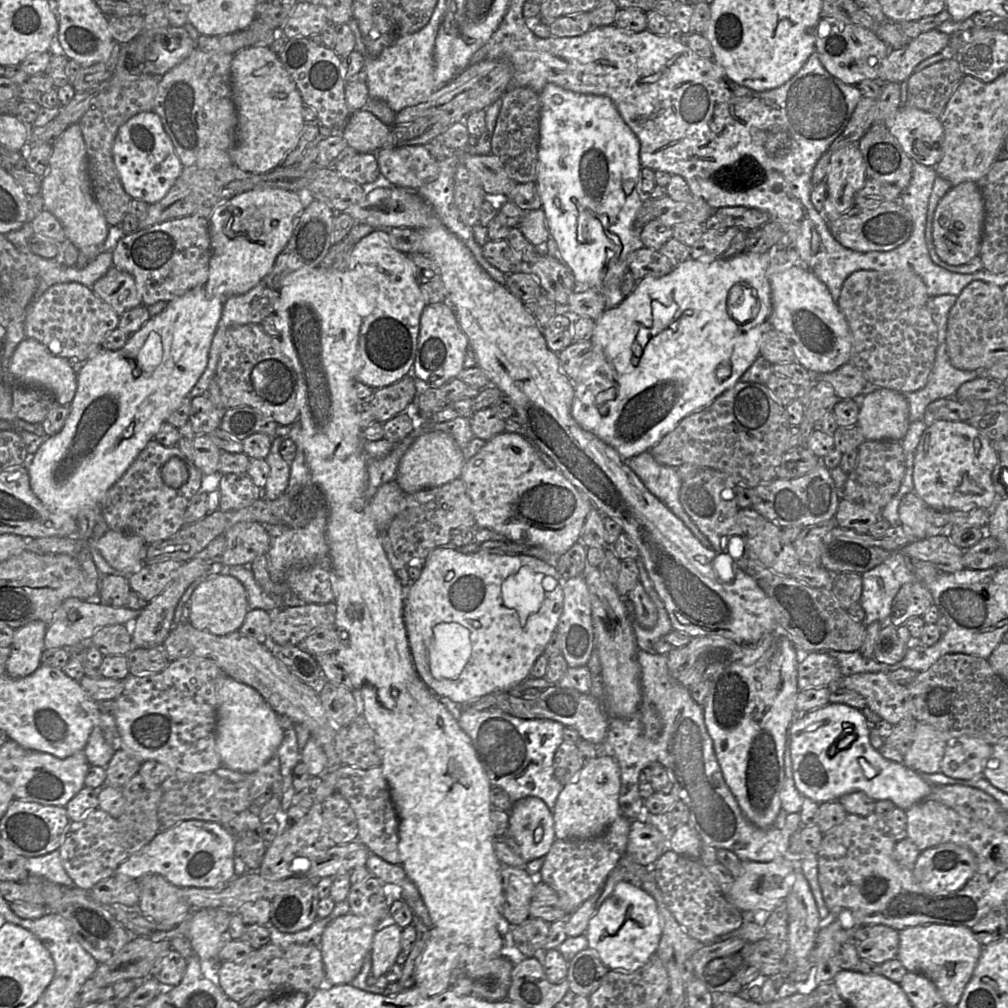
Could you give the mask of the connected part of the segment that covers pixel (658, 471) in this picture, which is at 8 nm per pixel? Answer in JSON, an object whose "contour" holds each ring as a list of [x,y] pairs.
{"contour":[[[645,451],[626,461],[645,487],[683,521],[703,546],[712,549],[711,542],[681,505],[679,495],[683,480],[677,468],[658,463],[650,451]]]}

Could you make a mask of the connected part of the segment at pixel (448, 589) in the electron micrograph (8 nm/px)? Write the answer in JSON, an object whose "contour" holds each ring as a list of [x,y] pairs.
{"contour":[[[444,546],[434,549],[424,561],[421,574],[415,582],[410,583],[405,591],[404,622],[412,658],[420,678],[439,698],[449,699],[455,703],[465,703],[490,693],[509,692],[530,677],[536,660],[544,654],[553,633],[557,629],[564,605],[564,579],[555,564],[525,555],[500,555],[487,552],[465,554],[458,549]]]}

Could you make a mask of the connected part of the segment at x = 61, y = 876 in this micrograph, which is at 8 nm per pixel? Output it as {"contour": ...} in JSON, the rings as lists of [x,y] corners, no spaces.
{"contour":[[[59,850],[38,857],[26,857],[30,874],[42,877],[51,883],[75,887],[75,883],[63,868]]]}

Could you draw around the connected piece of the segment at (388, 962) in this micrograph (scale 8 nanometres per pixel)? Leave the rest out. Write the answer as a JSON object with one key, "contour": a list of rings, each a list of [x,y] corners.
{"contour":[[[387,921],[377,929],[371,947],[371,972],[367,978],[369,985],[374,985],[378,977],[385,975],[396,962],[401,952],[402,929],[394,922]]]}

